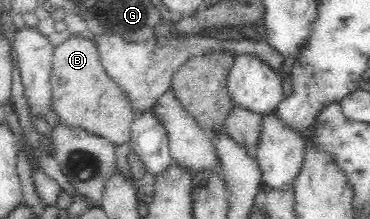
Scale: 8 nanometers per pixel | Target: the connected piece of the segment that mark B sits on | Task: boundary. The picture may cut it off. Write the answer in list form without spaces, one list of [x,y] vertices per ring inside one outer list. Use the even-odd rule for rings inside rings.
[[[86,34],[71,35],[55,46],[49,82],[51,108],[62,123],[104,137],[114,145],[128,143],[135,112],[128,94],[104,71],[93,38]]]

